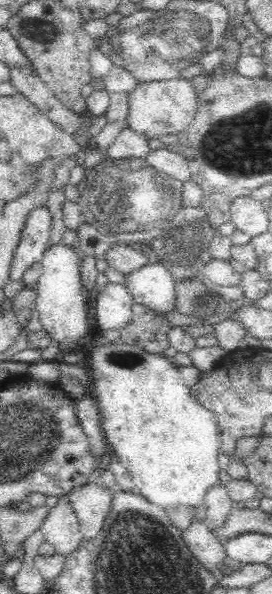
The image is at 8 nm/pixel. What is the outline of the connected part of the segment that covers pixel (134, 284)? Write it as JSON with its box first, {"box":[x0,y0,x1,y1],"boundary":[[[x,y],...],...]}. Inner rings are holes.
{"box":[124,263,176,317],"boundary":[[[148,263],[125,274],[124,283],[134,302],[163,317],[176,313],[176,282],[164,264]]]}

